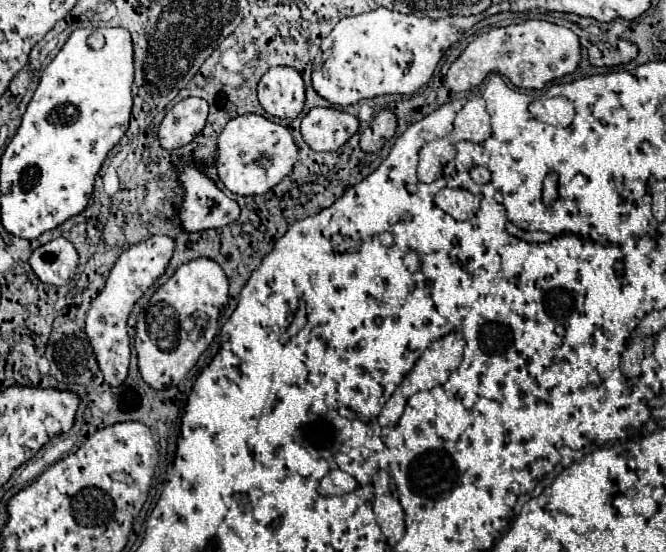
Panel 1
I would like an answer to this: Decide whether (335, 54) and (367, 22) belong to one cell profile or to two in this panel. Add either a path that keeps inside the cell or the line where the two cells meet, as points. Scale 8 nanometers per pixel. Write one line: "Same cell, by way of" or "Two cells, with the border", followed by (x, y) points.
Same cell, by way of (349, 36)

